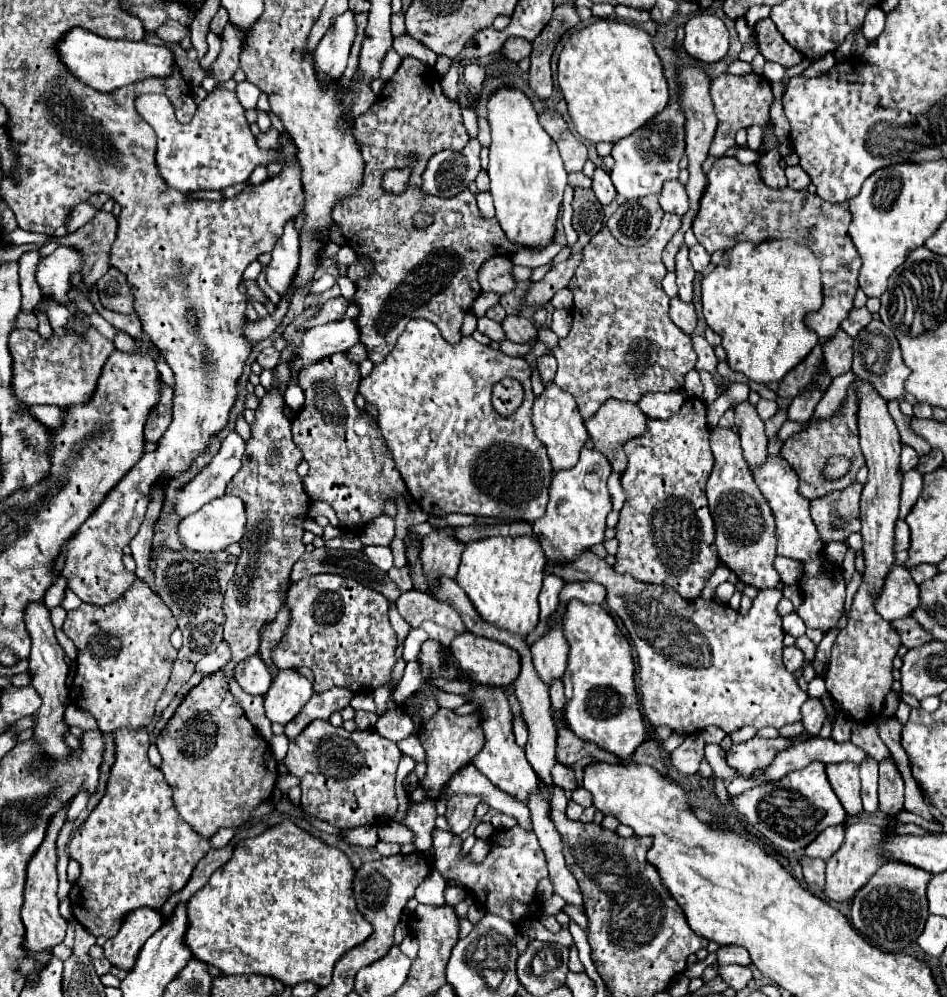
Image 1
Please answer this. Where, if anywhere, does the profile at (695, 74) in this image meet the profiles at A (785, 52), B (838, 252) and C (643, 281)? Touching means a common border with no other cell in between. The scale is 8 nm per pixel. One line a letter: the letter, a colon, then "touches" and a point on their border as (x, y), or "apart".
A: apart
B: touches (700, 199)
C: touches (666, 245)

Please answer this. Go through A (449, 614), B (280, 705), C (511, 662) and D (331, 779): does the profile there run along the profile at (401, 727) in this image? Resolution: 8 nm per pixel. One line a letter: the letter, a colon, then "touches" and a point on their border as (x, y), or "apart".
A: apart
B: apart
C: apart
D: touches (384, 736)

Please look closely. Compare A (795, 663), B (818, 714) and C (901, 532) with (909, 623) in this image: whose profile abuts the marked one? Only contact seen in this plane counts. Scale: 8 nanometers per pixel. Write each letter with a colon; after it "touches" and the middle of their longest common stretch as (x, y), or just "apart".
A: apart
B: apart
C: apart

